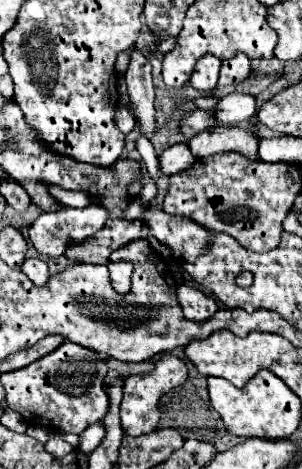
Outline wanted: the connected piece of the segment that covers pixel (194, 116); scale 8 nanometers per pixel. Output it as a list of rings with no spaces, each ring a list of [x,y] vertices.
[[[198,109],[198,111],[190,113],[190,115],[186,115],[180,123],[182,123],[182,133],[186,135],[186,139],[192,139],[200,131],[204,131],[204,129],[214,125],[214,115]]]

